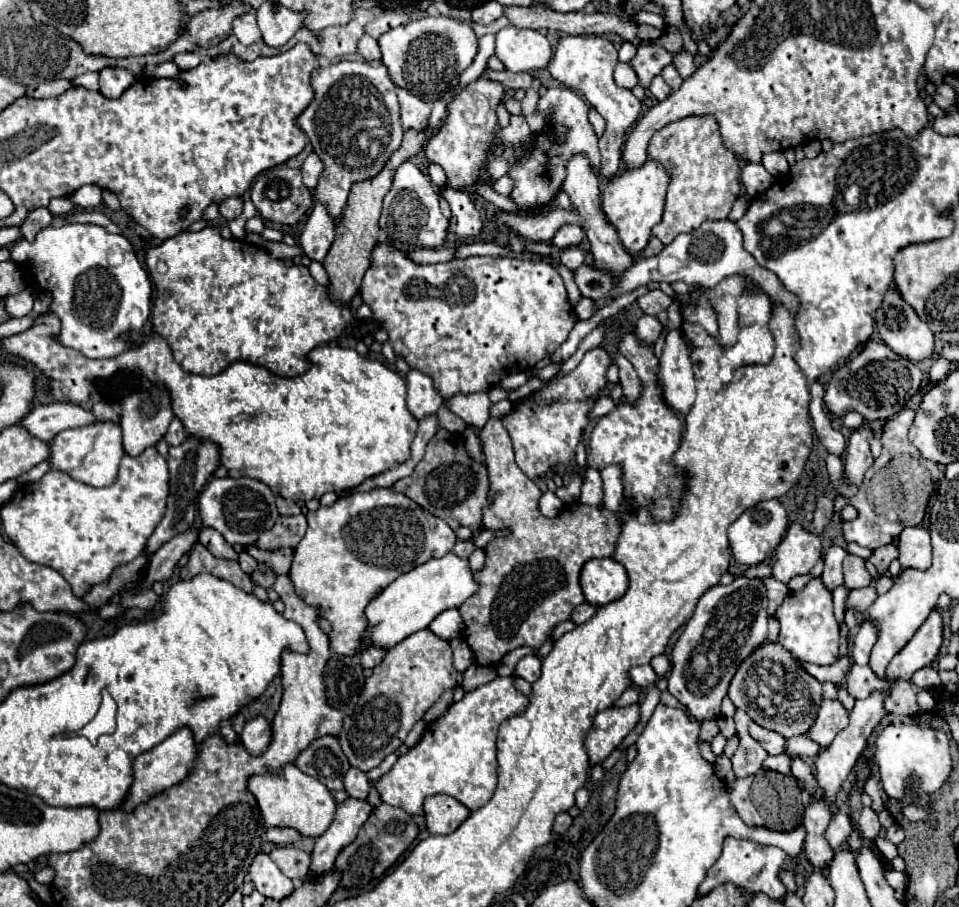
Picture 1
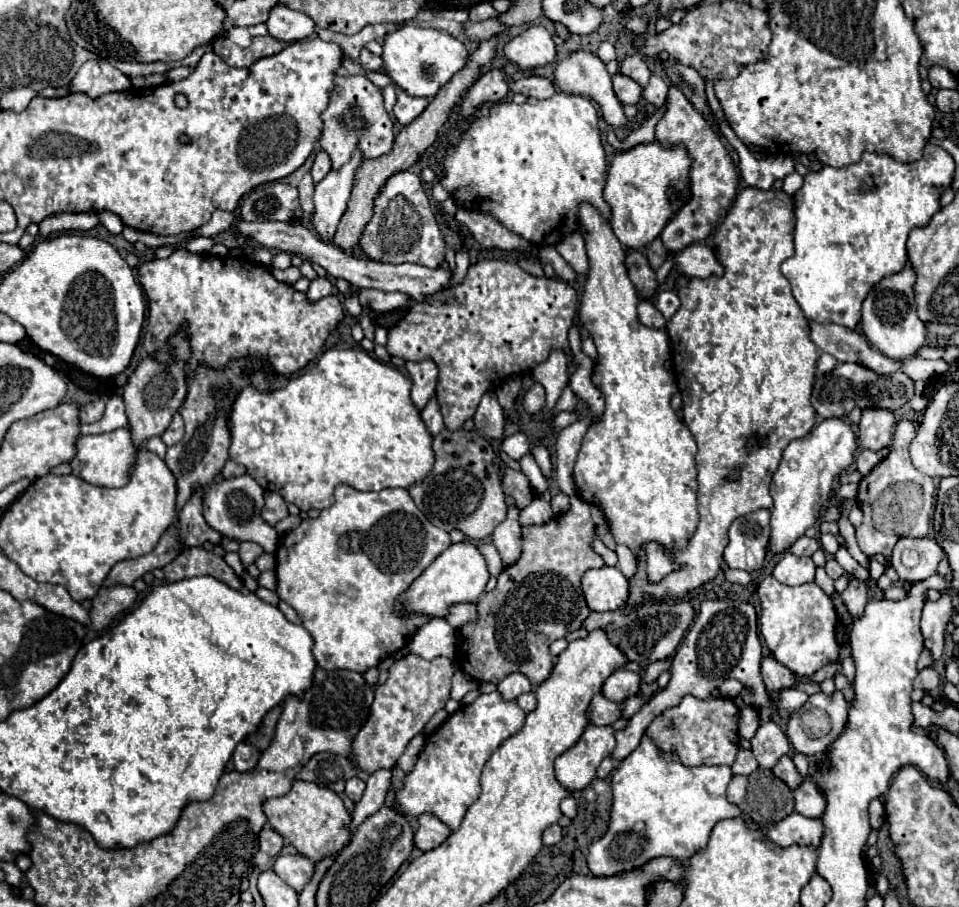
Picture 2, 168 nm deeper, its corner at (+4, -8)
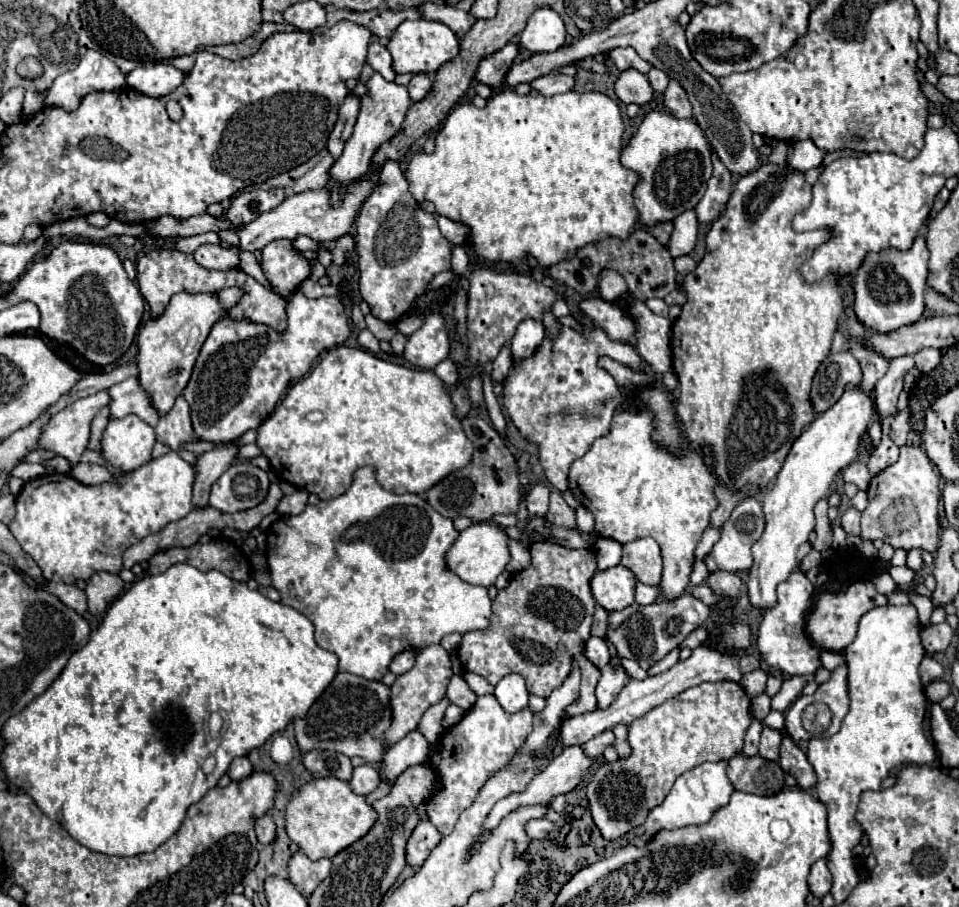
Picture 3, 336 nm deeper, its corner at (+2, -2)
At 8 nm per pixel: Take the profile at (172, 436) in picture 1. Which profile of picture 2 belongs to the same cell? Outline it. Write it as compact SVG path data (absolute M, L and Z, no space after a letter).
M176 412L174 418L172 418L172 422L170 422L170 426L168 426L166 432L162 434L162 440L164 440L166 446L174 446L174 444L178 444L178 442L182 440L182 436L184 436L184 420L182 420L182 416Z

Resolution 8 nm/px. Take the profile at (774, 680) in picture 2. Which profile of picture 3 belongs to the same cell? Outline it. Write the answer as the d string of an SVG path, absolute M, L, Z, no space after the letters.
M762 692L762 694L758 694L758 696L752 698L750 712L752 712L752 718L754 718L754 720L760 720L760 722L762 722L762 720L766 718L766 714L770 712L770 710L768 710L768 694L766 694L766 692Z

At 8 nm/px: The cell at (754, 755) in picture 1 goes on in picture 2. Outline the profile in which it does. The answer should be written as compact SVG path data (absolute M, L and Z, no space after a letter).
M738 750L736 762L732 764L732 772L734 772L734 774L744 774L744 776L748 776L748 774L752 774L756 768L758 768L758 762L756 762L752 750Z

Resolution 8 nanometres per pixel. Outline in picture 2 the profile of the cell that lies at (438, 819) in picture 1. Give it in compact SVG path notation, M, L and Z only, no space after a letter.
M422 814L418 818L420 826L414 834L414 846L422 852L428 852L436 846L440 846L448 836L450 836L450 830L448 826L444 826L438 818L434 818L432 814Z

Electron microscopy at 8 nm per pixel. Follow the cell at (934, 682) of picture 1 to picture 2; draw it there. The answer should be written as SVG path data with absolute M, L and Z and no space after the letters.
M924 668L918 672L918 678L914 680L914 688L920 688L924 692L936 690L940 686L940 676L934 668Z

